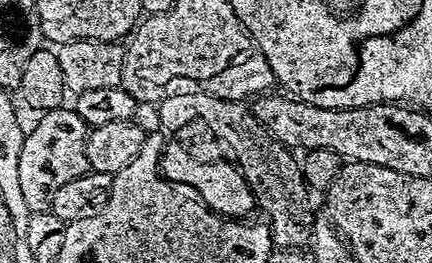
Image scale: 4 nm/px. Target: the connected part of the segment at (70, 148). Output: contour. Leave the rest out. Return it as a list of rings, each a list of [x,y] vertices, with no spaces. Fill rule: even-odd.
[[[49,107],[40,114],[41,117],[25,133],[21,146],[17,149],[17,189],[21,192],[21,201],[29,207],[41,207],[46,204],[47,198],[54,185],[70,178],[86,176],[87,166],[83,160],[82,150],[79,148],[79,139],[84,138],[87,132],[87,122],[80,118],[70,107],[57,109]]]

